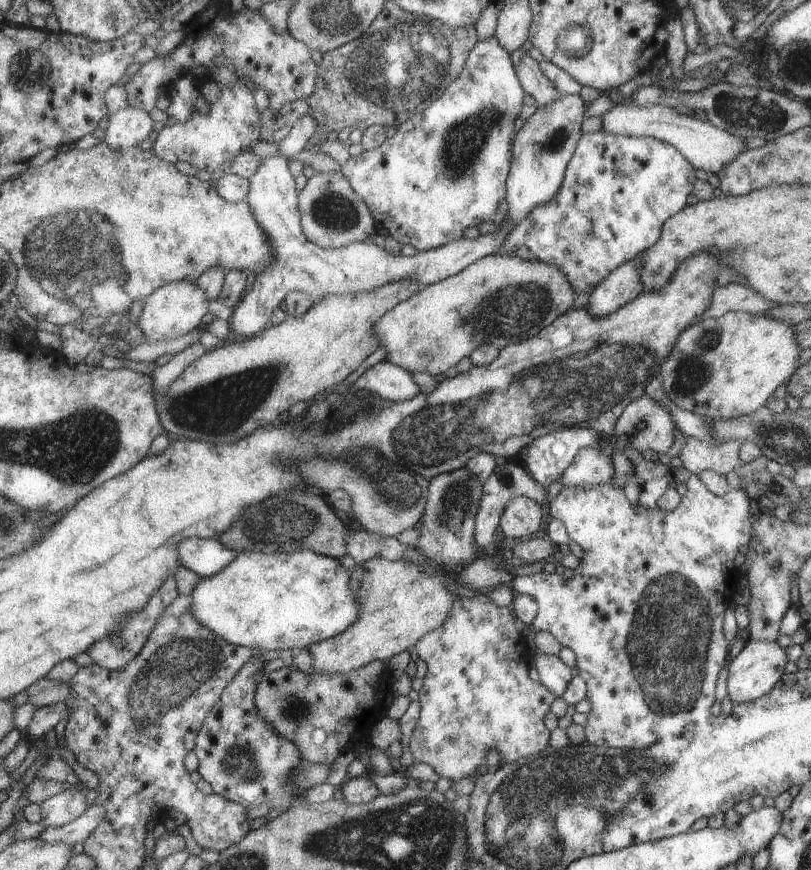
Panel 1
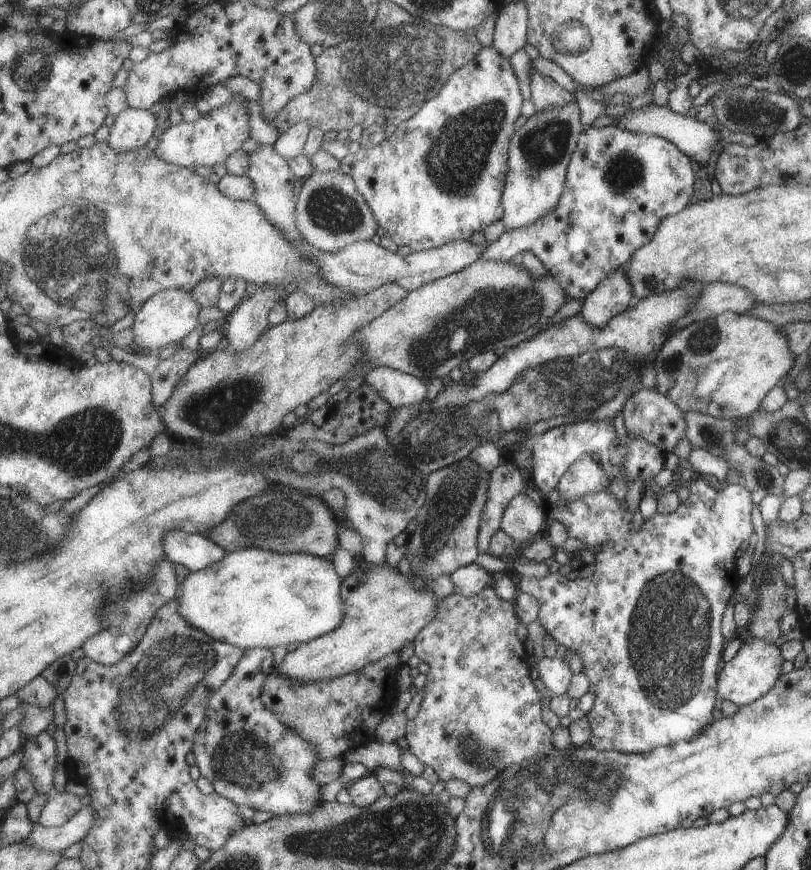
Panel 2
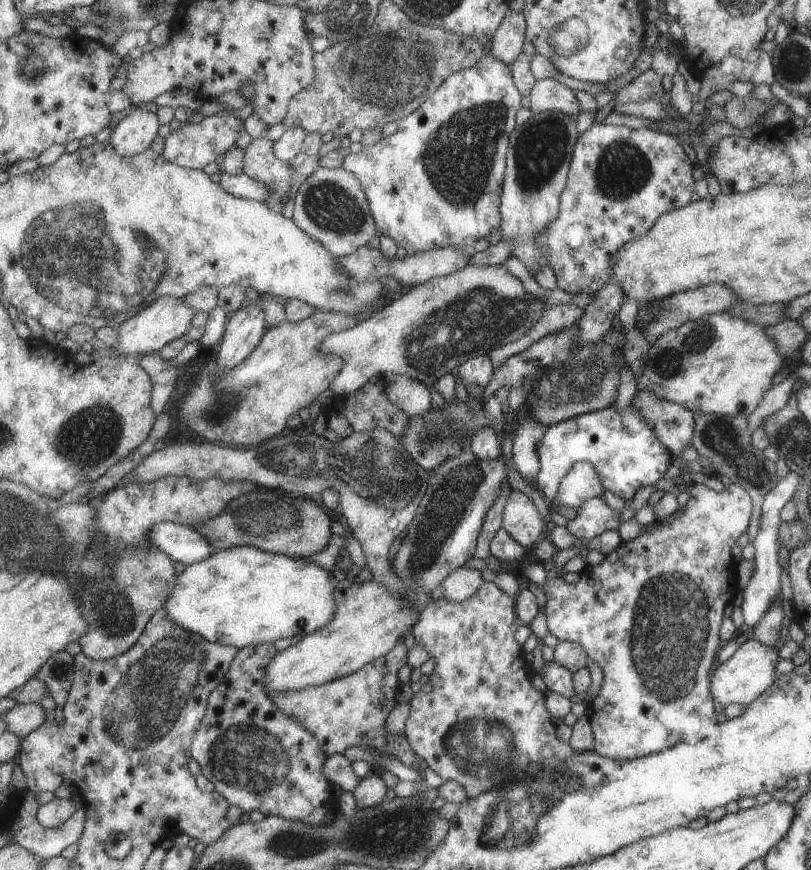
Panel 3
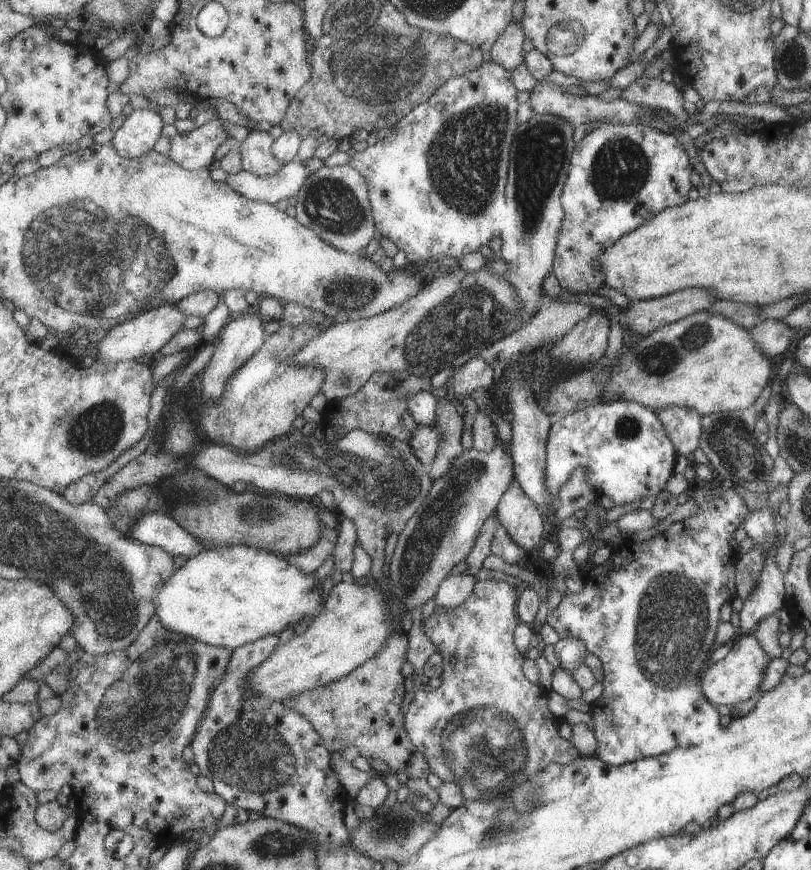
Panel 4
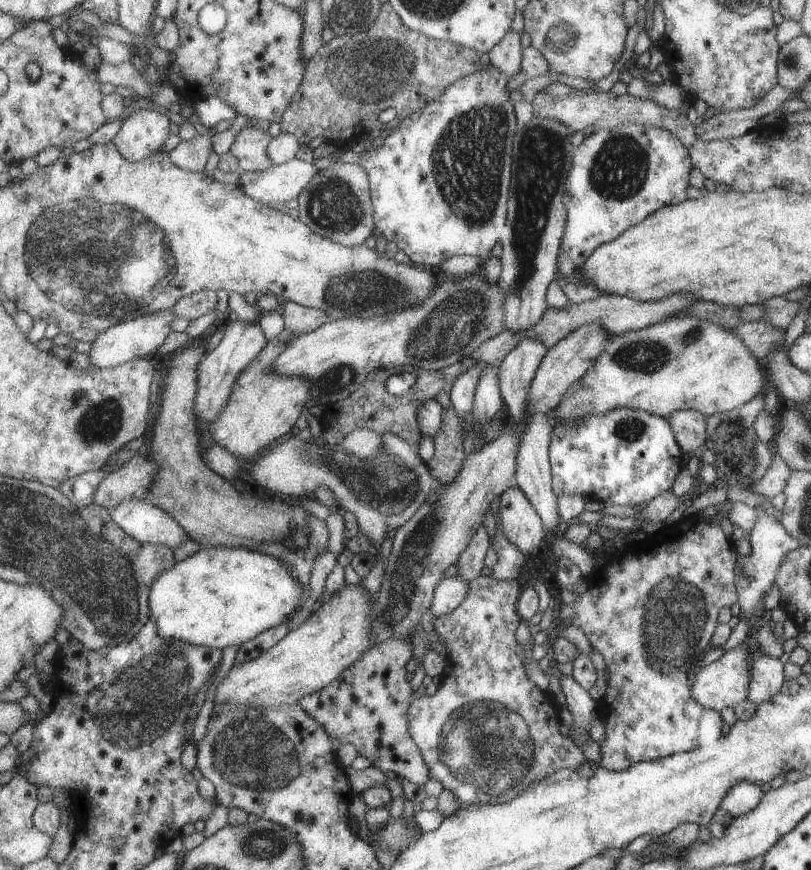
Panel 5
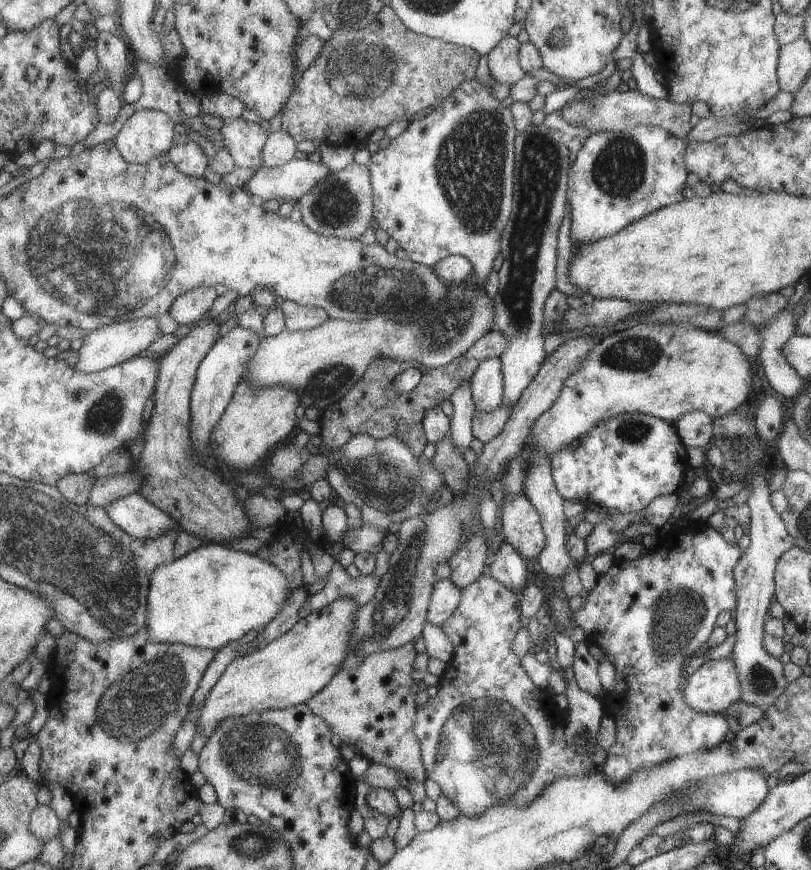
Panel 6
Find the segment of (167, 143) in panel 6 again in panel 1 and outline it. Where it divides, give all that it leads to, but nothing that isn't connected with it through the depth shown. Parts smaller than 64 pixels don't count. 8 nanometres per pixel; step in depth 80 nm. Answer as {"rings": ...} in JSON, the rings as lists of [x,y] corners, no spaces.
{"rings":[[[129,106],[110,114],[104,140],[115,150],[125,151],[131,147],[139,147],[151,134],[153,124],[155,121],[147,111]]]}

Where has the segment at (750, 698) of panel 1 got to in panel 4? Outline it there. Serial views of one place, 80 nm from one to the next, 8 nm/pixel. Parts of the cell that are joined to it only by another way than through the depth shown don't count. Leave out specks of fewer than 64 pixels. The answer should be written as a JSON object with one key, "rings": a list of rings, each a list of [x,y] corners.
{"rings":[[[753,634],[743,636],[731,647],[726,656],[712,665],[704,667],[701,677],[701,692],[715,706],[733,706],[756,696],[764,670],[771,660]]]}

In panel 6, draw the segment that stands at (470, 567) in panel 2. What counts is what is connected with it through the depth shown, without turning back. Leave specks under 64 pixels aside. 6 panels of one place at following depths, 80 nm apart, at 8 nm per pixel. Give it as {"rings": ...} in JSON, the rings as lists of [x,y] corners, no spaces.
{"rings":[[[449,578],[435,581],[426,608],[425,621],[439,627],[457,608],[461,593],[460,588]]]}

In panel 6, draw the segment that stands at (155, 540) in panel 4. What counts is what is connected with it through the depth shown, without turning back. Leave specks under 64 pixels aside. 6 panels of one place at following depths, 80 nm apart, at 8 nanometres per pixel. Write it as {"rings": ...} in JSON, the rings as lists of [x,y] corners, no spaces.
{"rings":[[[139,492],[121,497],[105,508],[117,526],[139,540],[160,537],[176,526],[168,512],[156,507]]]}

